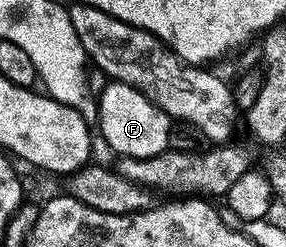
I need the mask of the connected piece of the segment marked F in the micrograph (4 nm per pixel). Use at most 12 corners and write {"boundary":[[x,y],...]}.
{"boundary":[[111,81],[98,130],[116,156],[170,146],[172,118],[139,89]]}

